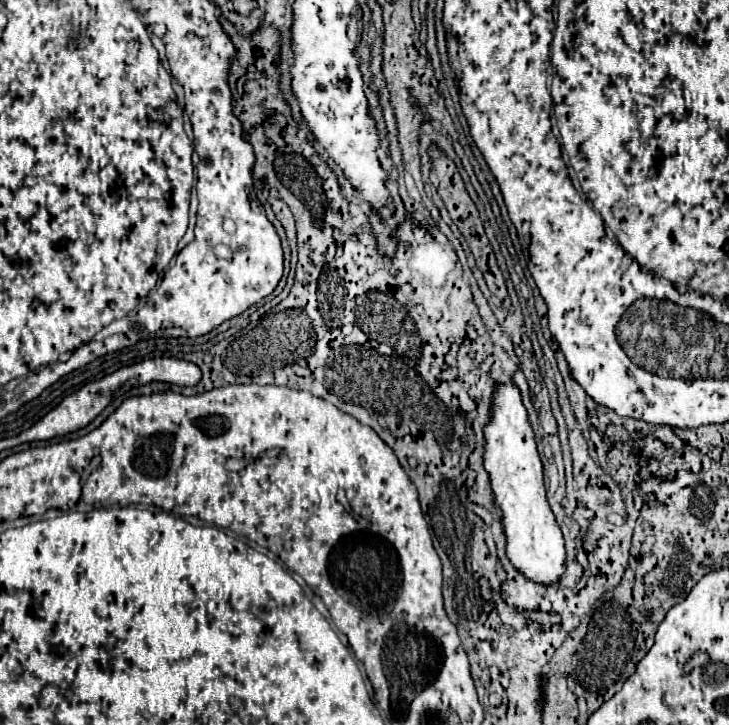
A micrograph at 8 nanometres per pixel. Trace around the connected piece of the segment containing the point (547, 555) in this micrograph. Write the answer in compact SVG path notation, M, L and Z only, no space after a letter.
M495 383L489 421L483 427L483 435L483 467L491 479L495 505L501 511L501 525L507 537L507 557L529 581L555 585L565 575L565 541L545 497L541 457L537 453L527 409L515 383Z

